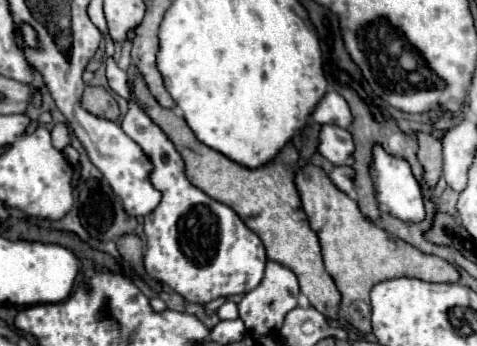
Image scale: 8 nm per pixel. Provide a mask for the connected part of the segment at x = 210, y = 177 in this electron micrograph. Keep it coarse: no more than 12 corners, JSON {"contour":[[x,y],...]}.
{"contour":[[128,70],[134,100],[166,132],[186,174],[230,206],[338,320],[340,292],[296,188],[298,152],[246,170],[202,144]]}

